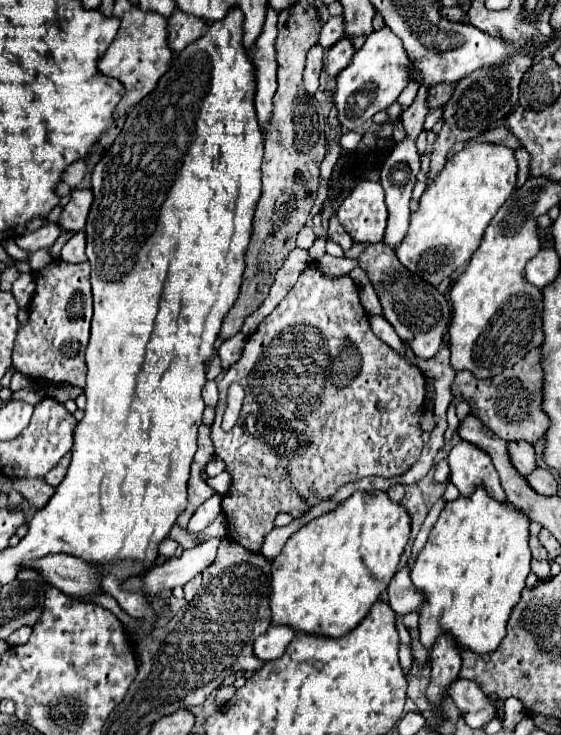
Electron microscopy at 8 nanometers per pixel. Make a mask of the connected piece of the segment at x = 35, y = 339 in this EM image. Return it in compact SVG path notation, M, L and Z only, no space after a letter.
M53 260L35 274L35 294L29 306L29 320L19 328L13 366L17 372L55 384L85 386L85 348L89 344L89 324L93 314L89 262L69 264Z

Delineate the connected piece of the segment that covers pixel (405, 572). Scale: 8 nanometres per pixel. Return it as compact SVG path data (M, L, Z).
M403 566L391 580L389 588L389 606L397 616L405 616L411 610L417 610L417 606L423 602L423 594L415 590L411 578L409 578L409 568Z

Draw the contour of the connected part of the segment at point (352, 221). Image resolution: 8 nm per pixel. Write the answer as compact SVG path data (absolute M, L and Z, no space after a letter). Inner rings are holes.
M363 180L341 202L337 218L353 242L377 244L383 242L387 208L383 186L379 182Z

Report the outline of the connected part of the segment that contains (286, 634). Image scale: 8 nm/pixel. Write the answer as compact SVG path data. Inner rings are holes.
M269 626L267 632L255 638L255 646L253 646L255 658L261 658L263 662L281 658L293 636L295 632L289 626Z

